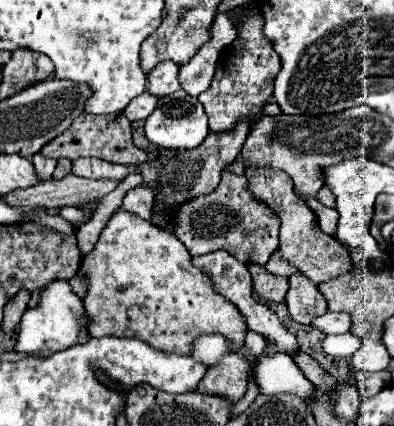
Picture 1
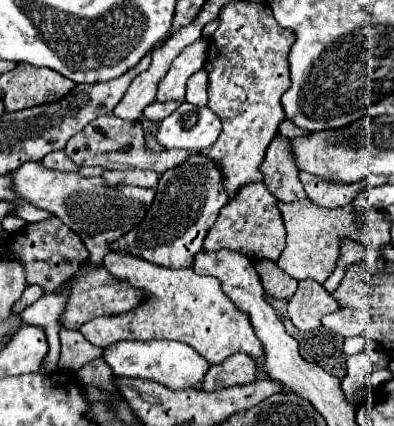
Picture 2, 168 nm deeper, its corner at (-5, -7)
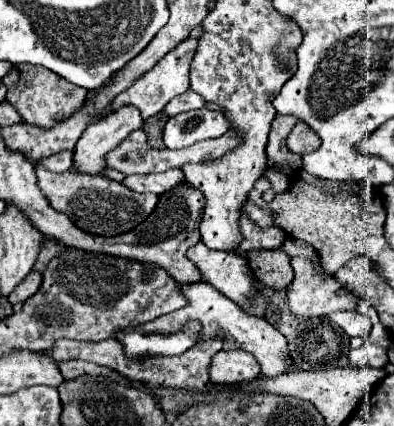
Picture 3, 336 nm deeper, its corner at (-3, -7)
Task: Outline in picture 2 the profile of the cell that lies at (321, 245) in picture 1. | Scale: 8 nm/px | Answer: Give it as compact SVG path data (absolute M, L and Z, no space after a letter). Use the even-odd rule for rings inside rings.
M275 137L269 143L259 171L263 173L263 183L279 201L295 203L305 199L305 191L299 181L299 171L291 159L289 143L285 137Z

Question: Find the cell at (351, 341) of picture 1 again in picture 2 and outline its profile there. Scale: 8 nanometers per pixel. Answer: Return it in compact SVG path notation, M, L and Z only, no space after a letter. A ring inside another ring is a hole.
M349 337L343 343L343 355L349 357L353 353L361 353L361 351L365 351L365 347L367 347L367 339L365 337Z

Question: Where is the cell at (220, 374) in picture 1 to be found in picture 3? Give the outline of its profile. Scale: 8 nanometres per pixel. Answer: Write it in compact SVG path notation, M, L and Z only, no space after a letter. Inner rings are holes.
M219 351L211 359L211 383L247 383L261 373L259 363L247 351Z

